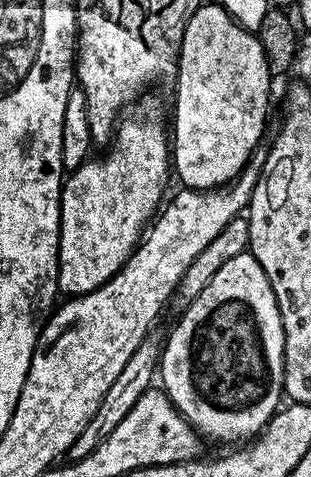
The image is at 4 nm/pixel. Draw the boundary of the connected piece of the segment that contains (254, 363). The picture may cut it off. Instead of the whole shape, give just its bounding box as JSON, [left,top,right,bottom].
[158,253,285,443]

